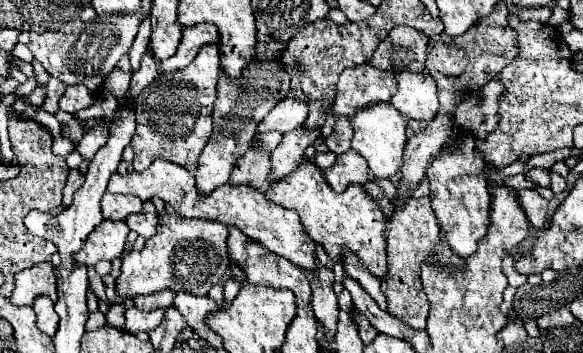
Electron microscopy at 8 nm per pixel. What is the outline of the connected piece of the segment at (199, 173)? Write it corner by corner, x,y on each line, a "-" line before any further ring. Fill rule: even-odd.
261,38
257,42
257,56
251,66
245,68
241,78
235,82
229,80
227,74
221,74
217,86
217,100
213,108
213,134
199,156
199,166
195,170
197,190
199,194
211,194
215,188
227,184
233,164
239,156
243,156
251,148
253,134
257,132
257,124
267,116
267,112
286,96
289,96
289,76
281,72
279,50
281,40
-
267,40
267,42
265,42

